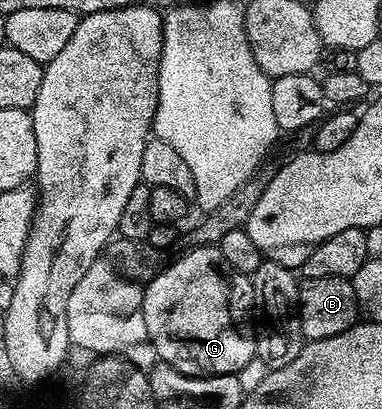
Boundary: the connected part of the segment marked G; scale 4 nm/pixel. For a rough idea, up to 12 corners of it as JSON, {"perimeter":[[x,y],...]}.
{"perimeter":[[217,246],[142,288],[159,361],[233,376],[256,356],[254,286]]}

